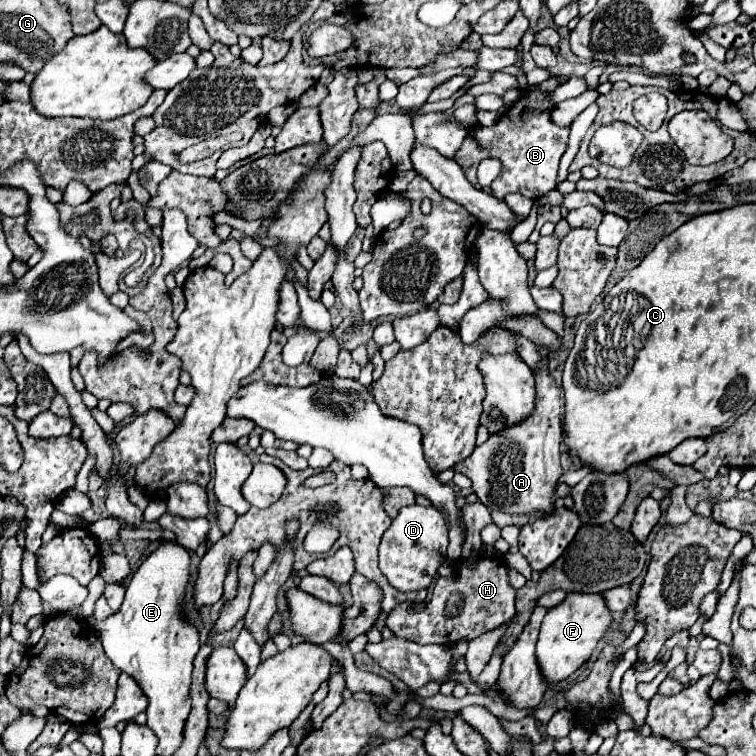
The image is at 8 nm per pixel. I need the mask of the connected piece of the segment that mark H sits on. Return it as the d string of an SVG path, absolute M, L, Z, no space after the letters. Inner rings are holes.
M479 557L479 563L473 569L467 569L465 565L455 565L455 579L439 577L433 587L433 599L429 601L427 609L421 613L409 611L411 603L397 605L387 615L387 627L403 639L415 641L415 643L441 643L441 645L453 645L455 641L467 637L475 639L481 633L487 633L495 627L499 627L505 621L511 621L515 615L515 593L517 589L509 585L509 569L499 563L499 559ZM457 591L463 599L457 615L445 615L445 603L449 595Z

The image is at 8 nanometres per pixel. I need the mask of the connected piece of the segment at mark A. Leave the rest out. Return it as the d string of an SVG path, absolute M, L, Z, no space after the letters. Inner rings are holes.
M539 347L539 351L543 355L543 371L535 373L535 379L537 379L535 413L527 421L489 437L483 445L475 447L475 451L467 459L463 459L461 463L453 467L455 471L465 473L473 481L473 491L477 493L479 501L495 511L505 511L505 513L529 513L529 511L549 513L553 511L553 491L561 477L559 455L561 455L561 435L563 435L563 423L561 423L563 399L561 399L561 391L557 389L557 385L553 383L547 371L547 351L543 347Z

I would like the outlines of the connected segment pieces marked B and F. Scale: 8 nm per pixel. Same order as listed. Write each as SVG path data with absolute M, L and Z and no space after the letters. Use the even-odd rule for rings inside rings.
M529 91L513 107L509 107L507 113L493 127L477 125L475 129L469 129L469 139L465 139L455 161L461 165L466 178L473 186L477 184L479 161L485 157L497 157L503 163L499 177L491 183L493 195L497 199L503 199L507 193L521 193L529 199L539 199L551 189L555 189L559 159L567 149L569 129L557 127L551 121L549 113L553 105L547 103L545 97L547 93Z
M567 593L563 603L547 611L541 625L541 633L537 641L537 659L545 679L555 683L575 673L591 657L593 649L605 637L611 623L613 623L613 613L607 607L603 595Z

